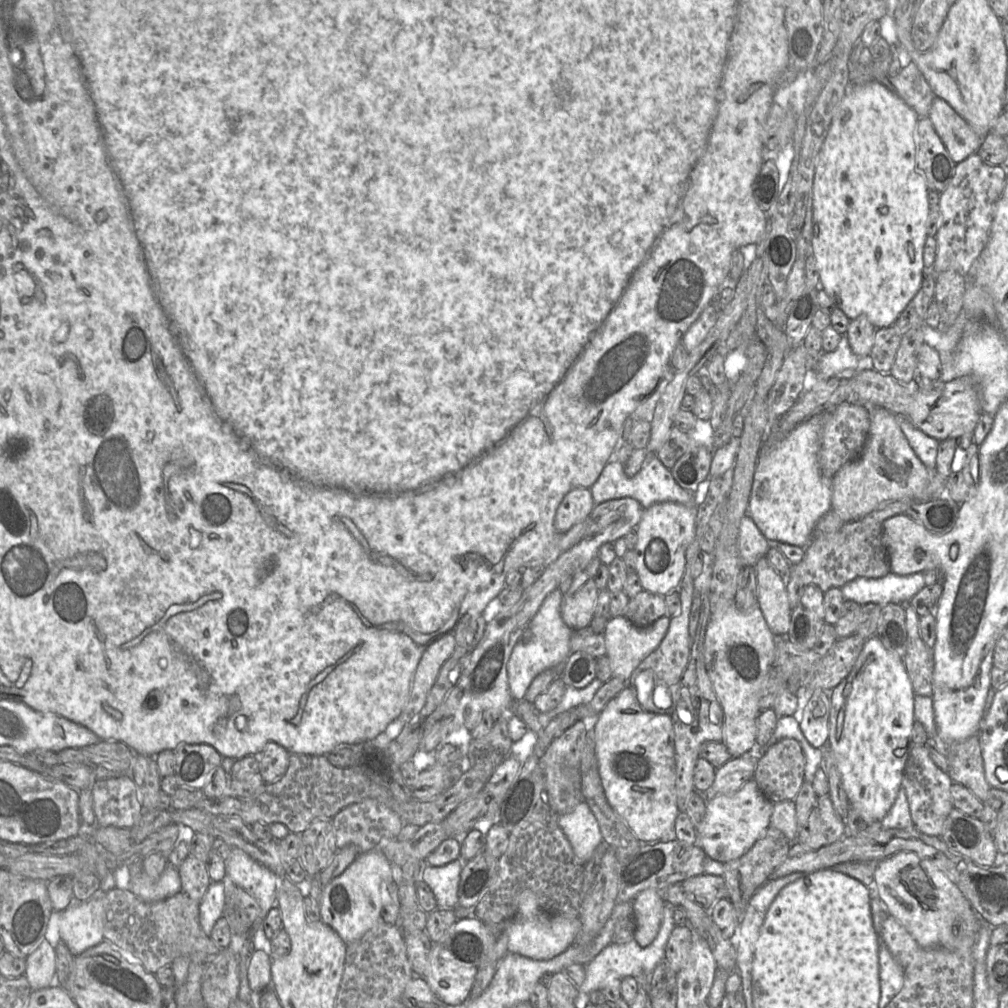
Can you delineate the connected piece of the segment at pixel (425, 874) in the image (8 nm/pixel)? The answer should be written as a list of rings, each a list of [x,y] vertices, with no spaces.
[[[456,859],[440,867],[424,863],[421,879],[432,890],[437,901],[437,909],[455,909],[462,867],[462,859]]]

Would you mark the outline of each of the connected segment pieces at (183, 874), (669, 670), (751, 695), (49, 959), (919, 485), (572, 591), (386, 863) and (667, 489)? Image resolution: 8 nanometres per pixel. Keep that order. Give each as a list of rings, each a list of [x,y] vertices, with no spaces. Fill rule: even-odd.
[[[188,855],[178,868],[181,891],[191,899],[200,902],[211,883],[205,863]]]
[[[687,561],[675,591],[680,597],[679,612],[670,617],[669,627],[661,643],[639,663],[629,680],[629,687],[635,700],[643,710],[670,715],[679,700],[680,680],[689,661],[688,624],[693,594],[693,578]]]
[[[720,599],[706,627],[703,654],[705,668],[724,712],[722,742],[733,758],[739,757],[755,747],[757,717],[760,714],[758,694],[775,659],[775,635],[768,628],[759,605],[740,611],[734,600]]]
[[[42,939],[26,957],[24,976],[32,991],[49,986],[61,986],[56,979],[55,948],[46,939]]]
[[[884,408],[868,409],[868,412],[870,428],[861,455],[832,477],[831,510],[844,523],[859,520],[889,501],[919,497],[931,476],[909,445],[896,415]]]
[[[585,571],[575,574],[569,589],[562,596],[560,612],[565,624],[572,630],[589,626],[594,618],[598,593],[594,577]]]
[[[380,848],[360,853],[341,875],[323,887],[321,921],[331,927],[345,944],[360,939],[382,919],[383,895],[393,881],[391,863]]]
[[[647,452],[640,471],[633,477],[626,476],[623,463],[609,461],[596,482],[589,489],[595,504],[600,504],[611,499],[631,497],[637,500],[644,508],[659,502],[695,505],[694,494],[680,487],[673,479],[671,471],[662,464],[656,453],[650,452]]]

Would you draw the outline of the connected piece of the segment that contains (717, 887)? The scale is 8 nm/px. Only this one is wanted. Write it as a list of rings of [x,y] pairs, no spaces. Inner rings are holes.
[[[703,873],[684,880],[681,886],[687,895],[708,912],[718,900],[728,899],[723,876]]]

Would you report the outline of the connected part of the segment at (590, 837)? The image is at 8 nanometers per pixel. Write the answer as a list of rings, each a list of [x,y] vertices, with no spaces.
[[[585,801],[570,813],[559,815],[557,825],[570,842],[578,861],[584,865],[603,841],[598,821]]]

